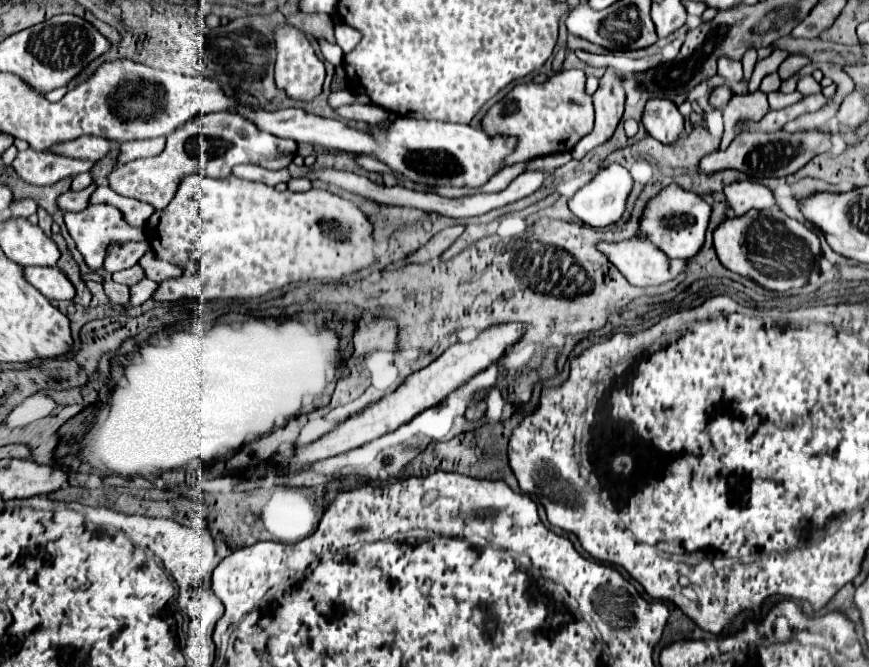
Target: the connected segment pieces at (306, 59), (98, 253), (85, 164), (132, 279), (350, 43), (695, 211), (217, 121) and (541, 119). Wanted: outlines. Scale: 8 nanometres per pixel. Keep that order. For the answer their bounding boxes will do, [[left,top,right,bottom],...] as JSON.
[[274,24,324,102],[64,204,146,270],[12,148,94,186],[112,264,146,286],[334,22,360,54],[640,184,710,258],[110,112,298,210],[480,70,594,166]]

